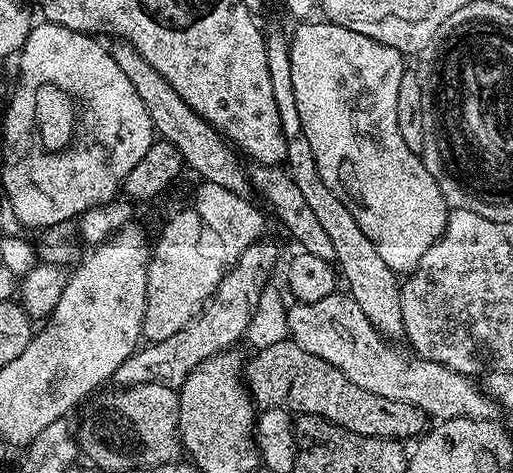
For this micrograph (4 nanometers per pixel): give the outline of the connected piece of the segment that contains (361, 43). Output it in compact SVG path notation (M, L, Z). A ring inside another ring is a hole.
M313 19L298 25L301 26L291 33L289 43L291 87L295 87L295 107L299 107L299 123L303 127L303 135L307 143L311 143L311 155L315 155L315 163L319 163L319 175L323 175L323 183L331 187L331 192L343 202L343 207L347 207L347 211L355 215L359 227L363 227L363 235L367 235L367 239L375 243L375 251L379 251L383 263L387 263L387 267L391 267L398 275L408 275L419 263L419 259L423 259L423 255L427 255L427 251L443 235L451 210L443 199L443 191L439 191L437 178L431 175L431 171L427 171L420 156L413 153L411 147L407 147L407 143L403 143L403 135L399 135L397 104L399 103L399 83L407 72L406 58L399 51L395 51L395 47L387 47L375 39L367 39L367 35L359 35L359 31L347 31L347 27L333 25L324 19Z

